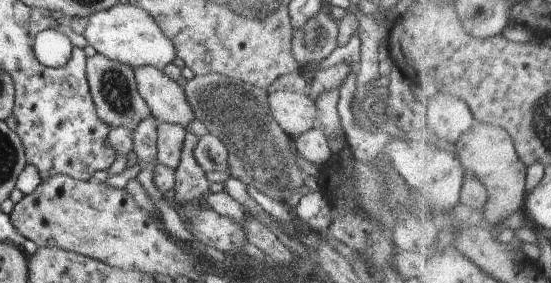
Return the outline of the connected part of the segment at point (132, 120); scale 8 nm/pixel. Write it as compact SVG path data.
M95 53L91 58L86 58L86 80L97 117L111 128L123 127L132 135L137 124L151 117L148 105L137 91L132 68L128 65Z

